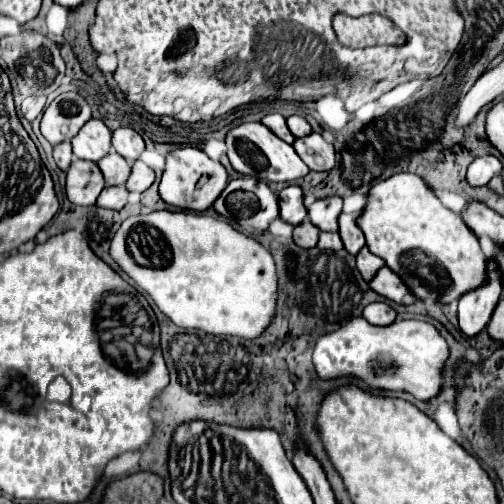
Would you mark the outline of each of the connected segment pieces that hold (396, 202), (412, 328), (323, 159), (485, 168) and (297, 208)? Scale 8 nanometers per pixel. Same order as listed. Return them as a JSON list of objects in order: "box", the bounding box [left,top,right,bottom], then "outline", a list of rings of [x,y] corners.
[{"box":[358,174,488,304],"outline":[[[396,174],[370,188],[368,206],[358,218],[358,224],[366,236],[366,244],[372,254],[380,256],[392,272],[400,274],[412,296],[416,296],[418,300],[440,300],[442,304],[450,304],[462,298],[466,292],[484,286],[488,280],[488,258],[480,248],[478,236],[464,224],[460,214],[448,210],[416,174]]]},{"box":[314,316,446,402],"outline":[[[362,316],[352,317],[340,330],[320,336],[314,348],[314,366],[322,380],[350,376],[368,390],[408,392],[422,402],[432,400],[442,390],[446,360],[446,340],[424,320],[396,320],[390,326],[372,326]]]},{"box":[294,132,336,172],"outline":[[[312,132],[304,138],[298,138],[294,142],[294,150],[308,164],[310,170],[322,172],[322,170],[334,168],[334,158],[336,158],[334,146],[328,144],[318,132]]]},{"box":[466,156,502,186],"outline":[[[482,156],[482,158],[476,158],[470,166],[468,166],[468,174],[466,174],[466,180],[470,186],[486,186],[492,176],[496,172],[502,170],[502,164],[498,158],[494,156]]]},{"box":[278,186,306,224],"outline":[[[288,186],[278,194],[280,200],[280,218],[288,224],[300,224],[306,218],[306,208],[302,202],[300,186]]]}]

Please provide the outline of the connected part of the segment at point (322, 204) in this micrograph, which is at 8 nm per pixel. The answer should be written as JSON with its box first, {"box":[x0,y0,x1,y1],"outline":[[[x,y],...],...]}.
{"box":[308,196,342,232],"outline":[[[330,196],[330,198],[322,198],[316,200],[310,208],[308,208],[308,218],[310,222],[320,228],[320,230],[328,230],[328,232],[336,232],[338,230],[338,216],[342,212],[342,198],[338,196]]]}

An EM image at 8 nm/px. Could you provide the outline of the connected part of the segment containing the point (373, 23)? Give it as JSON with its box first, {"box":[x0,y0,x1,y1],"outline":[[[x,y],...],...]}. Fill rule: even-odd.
{"box":[334,14,406,48],"outline":[[[368,14],[360,18],[334,16],[334,30],[338,40],[348,48],[366,48],[378,44],[400,46],[406,38],[388,18],[380,14]]]}

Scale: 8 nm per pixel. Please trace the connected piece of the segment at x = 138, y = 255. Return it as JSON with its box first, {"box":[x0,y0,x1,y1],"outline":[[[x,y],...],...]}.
{"box":[110,210,278,340],"outline":[[[180,210],[130,216],[112,238],[110,254],[120,268],[156,302],[160,312],[180,328],[254,340],[264,334],[276,316],[278,274],[272,254],[258,240],[234,230],[226,220]]]}

